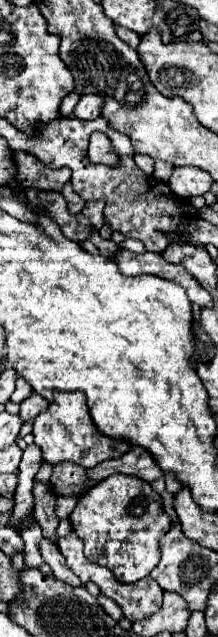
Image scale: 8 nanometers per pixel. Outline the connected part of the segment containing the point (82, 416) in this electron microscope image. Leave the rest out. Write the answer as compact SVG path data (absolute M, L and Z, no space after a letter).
M55 392L55 400L49 404L49 408L33 420L33 436L35 444L43 452L43 460L49 464L75 462L83 468L93 468L99 462L123 456L131 448L127 440L113 440L97 430L89 416L85 394L81 392Z

